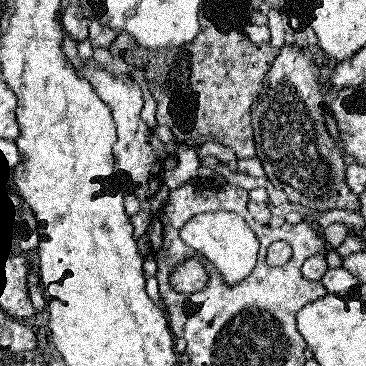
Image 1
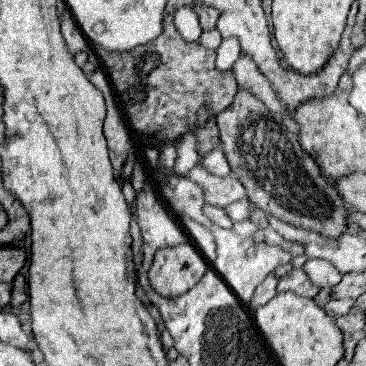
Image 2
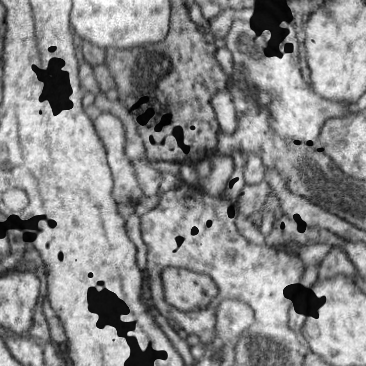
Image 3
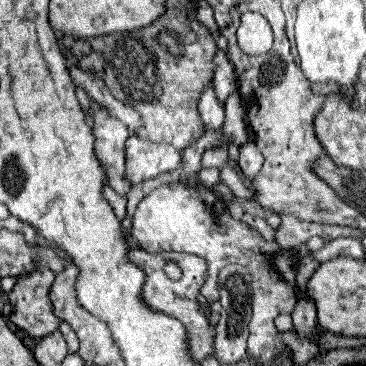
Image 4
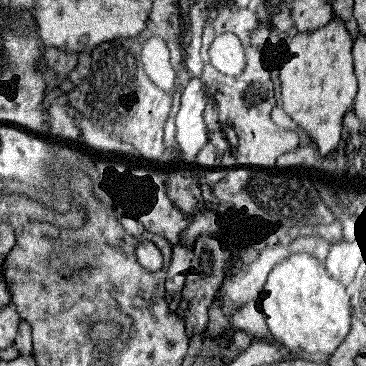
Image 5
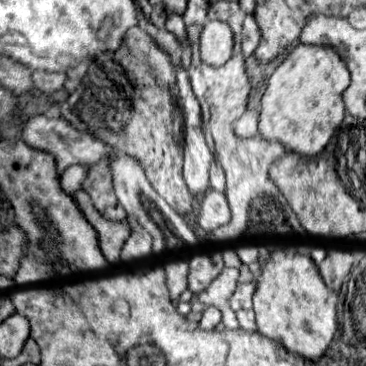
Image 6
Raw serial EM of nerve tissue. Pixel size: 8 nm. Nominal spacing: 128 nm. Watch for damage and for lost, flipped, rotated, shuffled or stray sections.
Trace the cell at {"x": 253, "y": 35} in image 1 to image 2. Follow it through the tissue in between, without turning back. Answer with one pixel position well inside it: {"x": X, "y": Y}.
{"x": 228, "y": 53}

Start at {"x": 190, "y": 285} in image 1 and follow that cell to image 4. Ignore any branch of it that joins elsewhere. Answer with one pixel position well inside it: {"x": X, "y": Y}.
{"x": 174, "y": 298}

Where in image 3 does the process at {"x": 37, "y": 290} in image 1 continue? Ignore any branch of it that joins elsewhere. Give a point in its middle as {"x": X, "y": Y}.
{"x": 40, "y": 328}

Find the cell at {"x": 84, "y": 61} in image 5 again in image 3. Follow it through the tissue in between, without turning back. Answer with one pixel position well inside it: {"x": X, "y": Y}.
{"x": 104, "y": 76}

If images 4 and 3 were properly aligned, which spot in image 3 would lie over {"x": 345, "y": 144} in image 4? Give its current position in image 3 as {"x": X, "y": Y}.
{"x": 341, "y": 161}

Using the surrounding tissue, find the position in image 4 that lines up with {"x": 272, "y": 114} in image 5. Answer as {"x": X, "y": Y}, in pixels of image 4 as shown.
{"x": 290, "y": 90}

